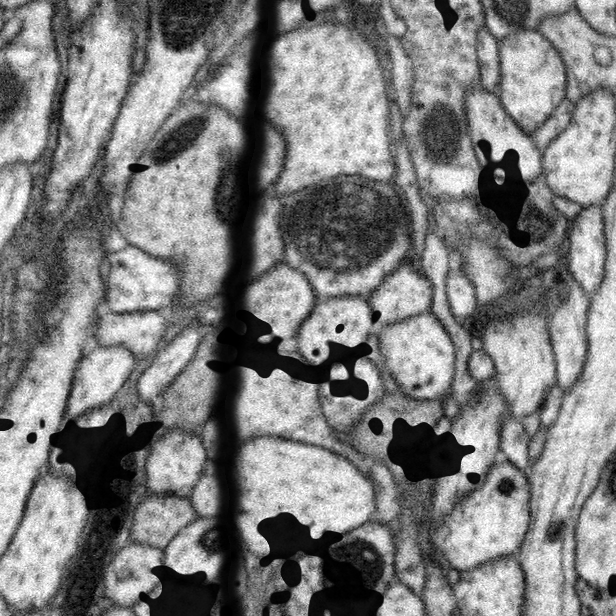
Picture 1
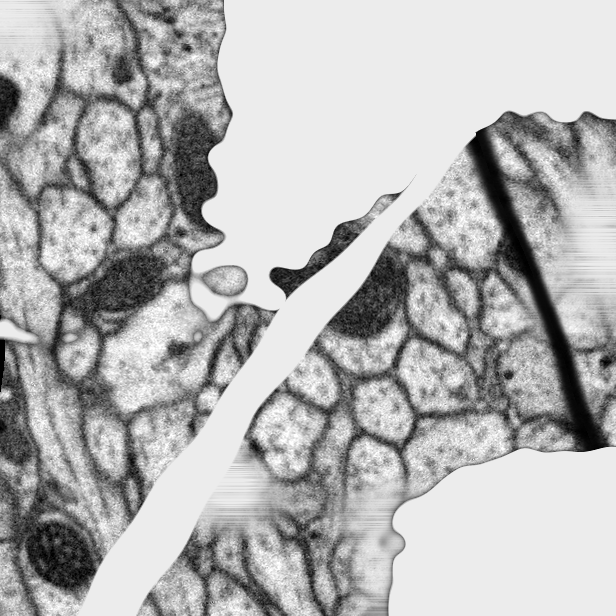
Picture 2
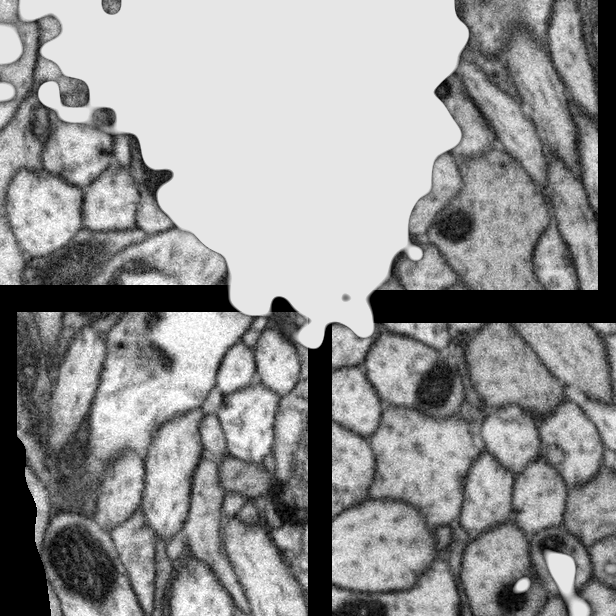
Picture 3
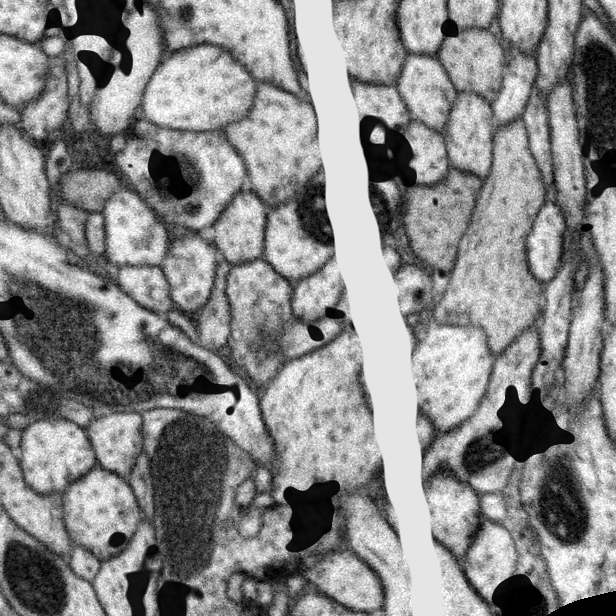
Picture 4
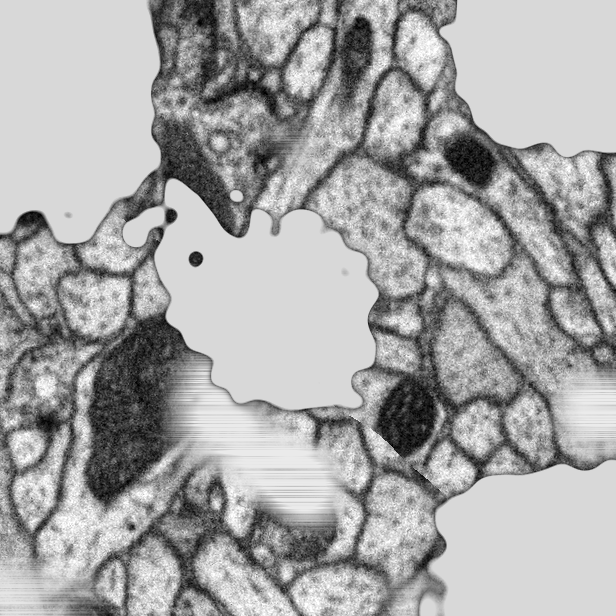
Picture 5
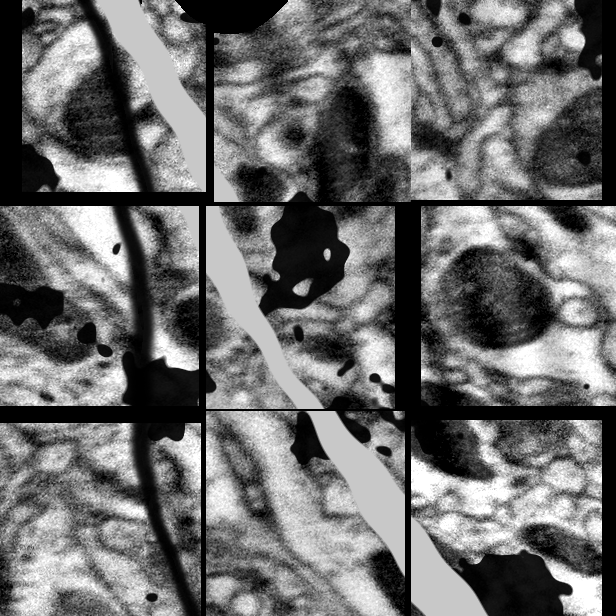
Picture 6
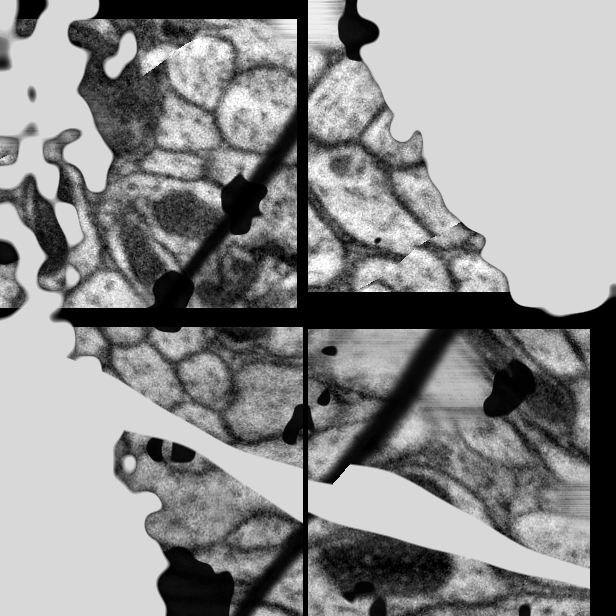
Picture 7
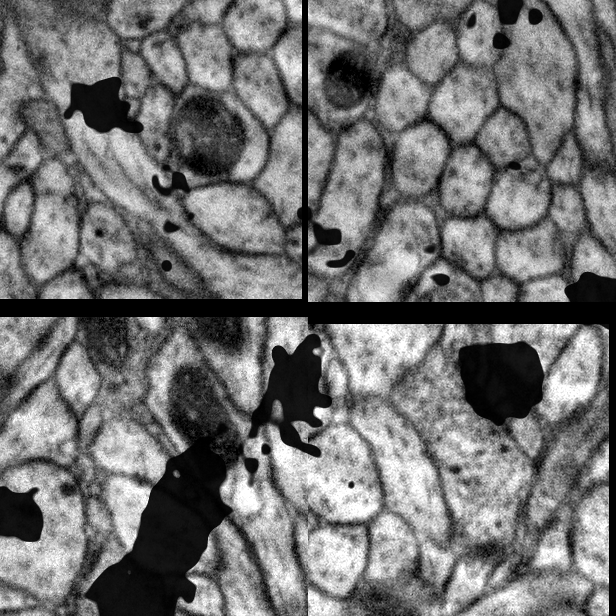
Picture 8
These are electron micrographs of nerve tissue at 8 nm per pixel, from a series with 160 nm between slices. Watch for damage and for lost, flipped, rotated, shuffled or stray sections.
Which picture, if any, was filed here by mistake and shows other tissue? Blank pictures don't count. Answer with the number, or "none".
6

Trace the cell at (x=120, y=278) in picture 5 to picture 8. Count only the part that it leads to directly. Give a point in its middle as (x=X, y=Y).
(x=334, y=557)

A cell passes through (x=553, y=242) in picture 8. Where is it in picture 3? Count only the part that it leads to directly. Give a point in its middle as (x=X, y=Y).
(x=597, y=613)

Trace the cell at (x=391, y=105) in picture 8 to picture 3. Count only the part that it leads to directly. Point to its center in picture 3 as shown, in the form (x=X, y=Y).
(x=488, y=494)

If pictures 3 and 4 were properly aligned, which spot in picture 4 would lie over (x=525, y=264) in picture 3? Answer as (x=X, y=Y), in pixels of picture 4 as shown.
(x=512, y=257)

